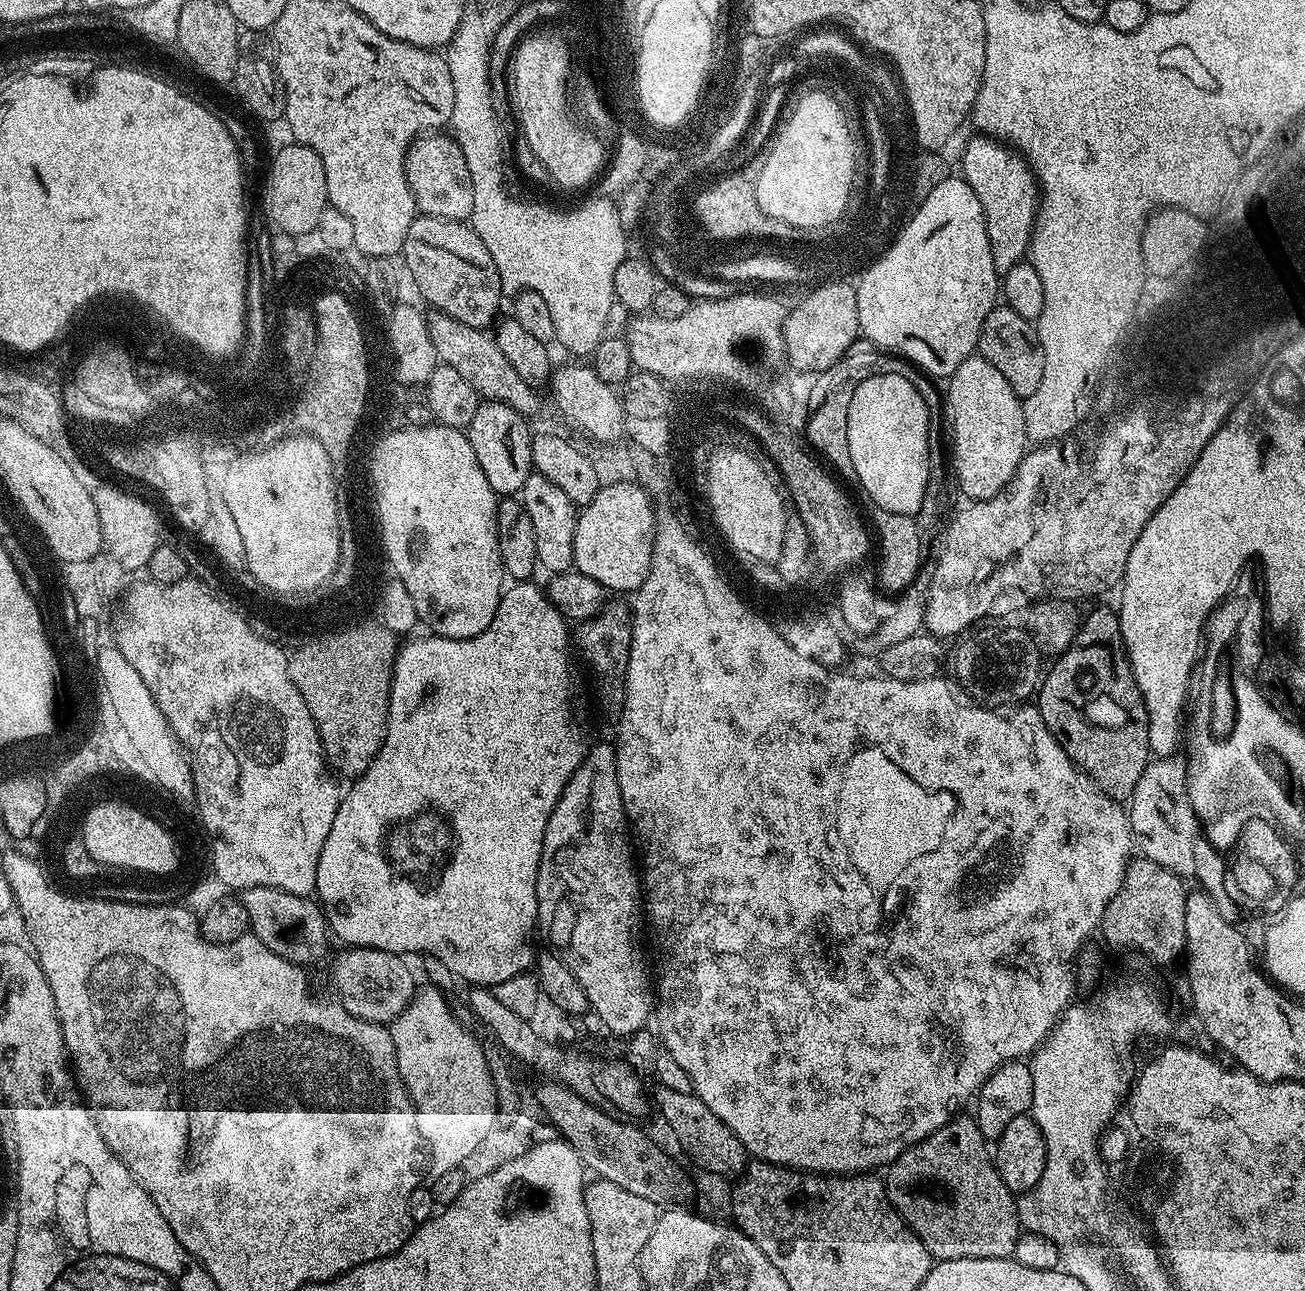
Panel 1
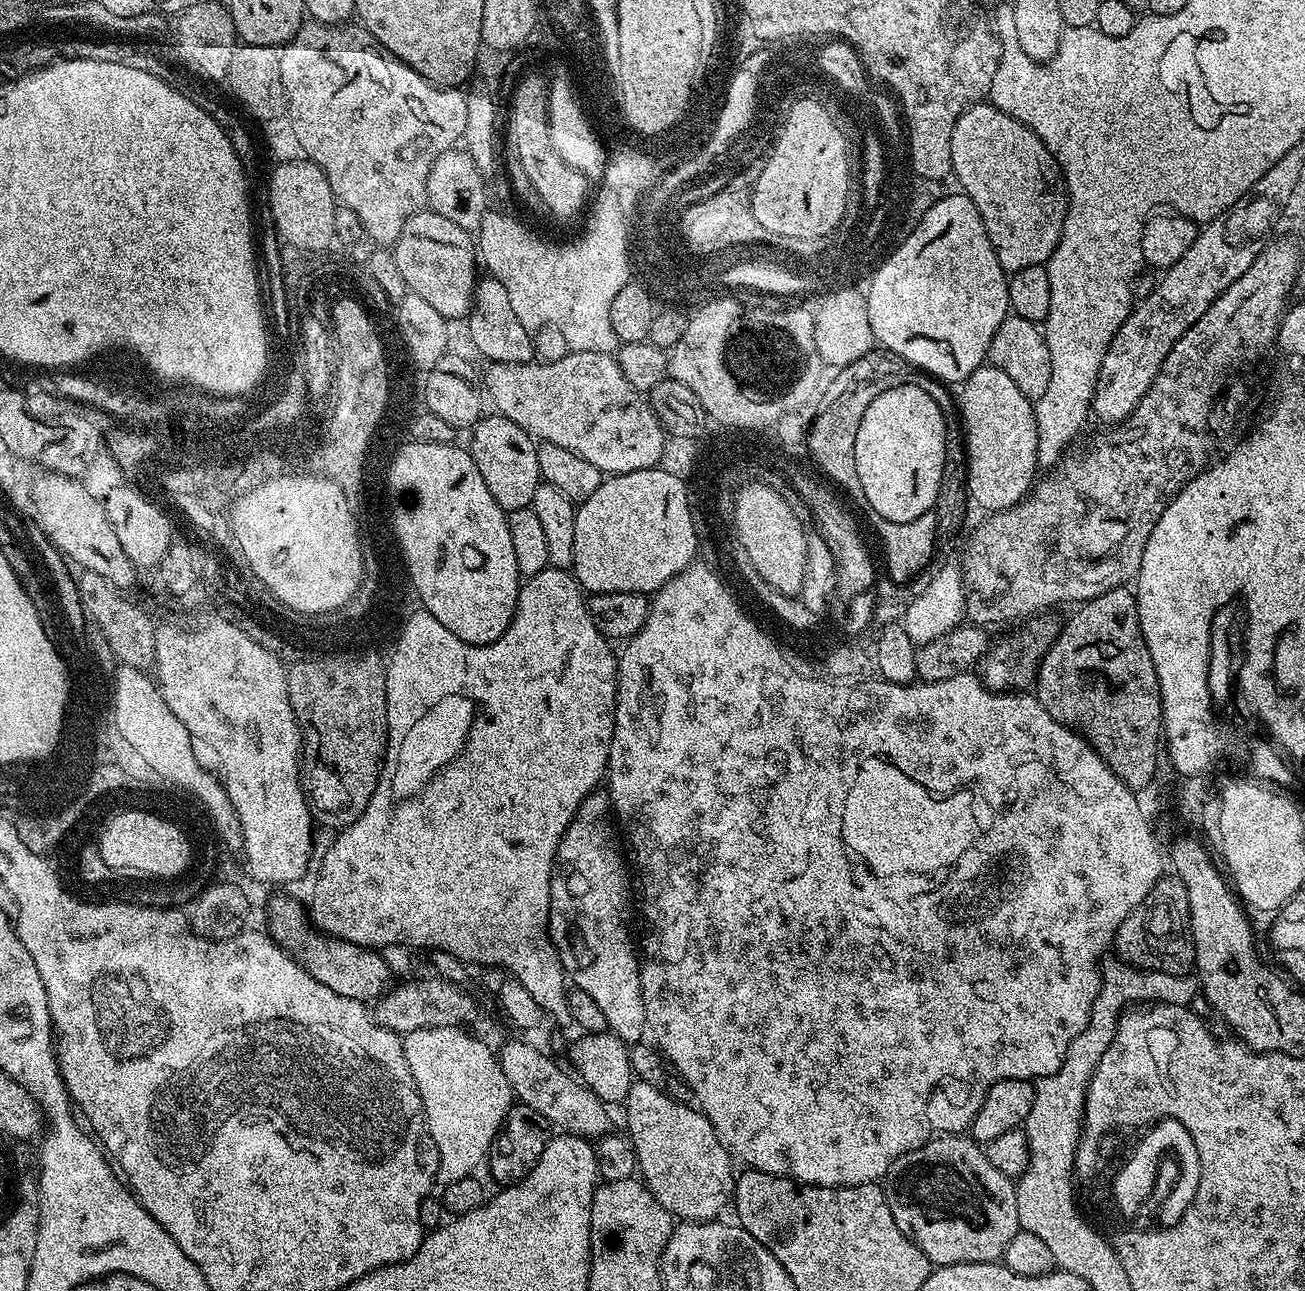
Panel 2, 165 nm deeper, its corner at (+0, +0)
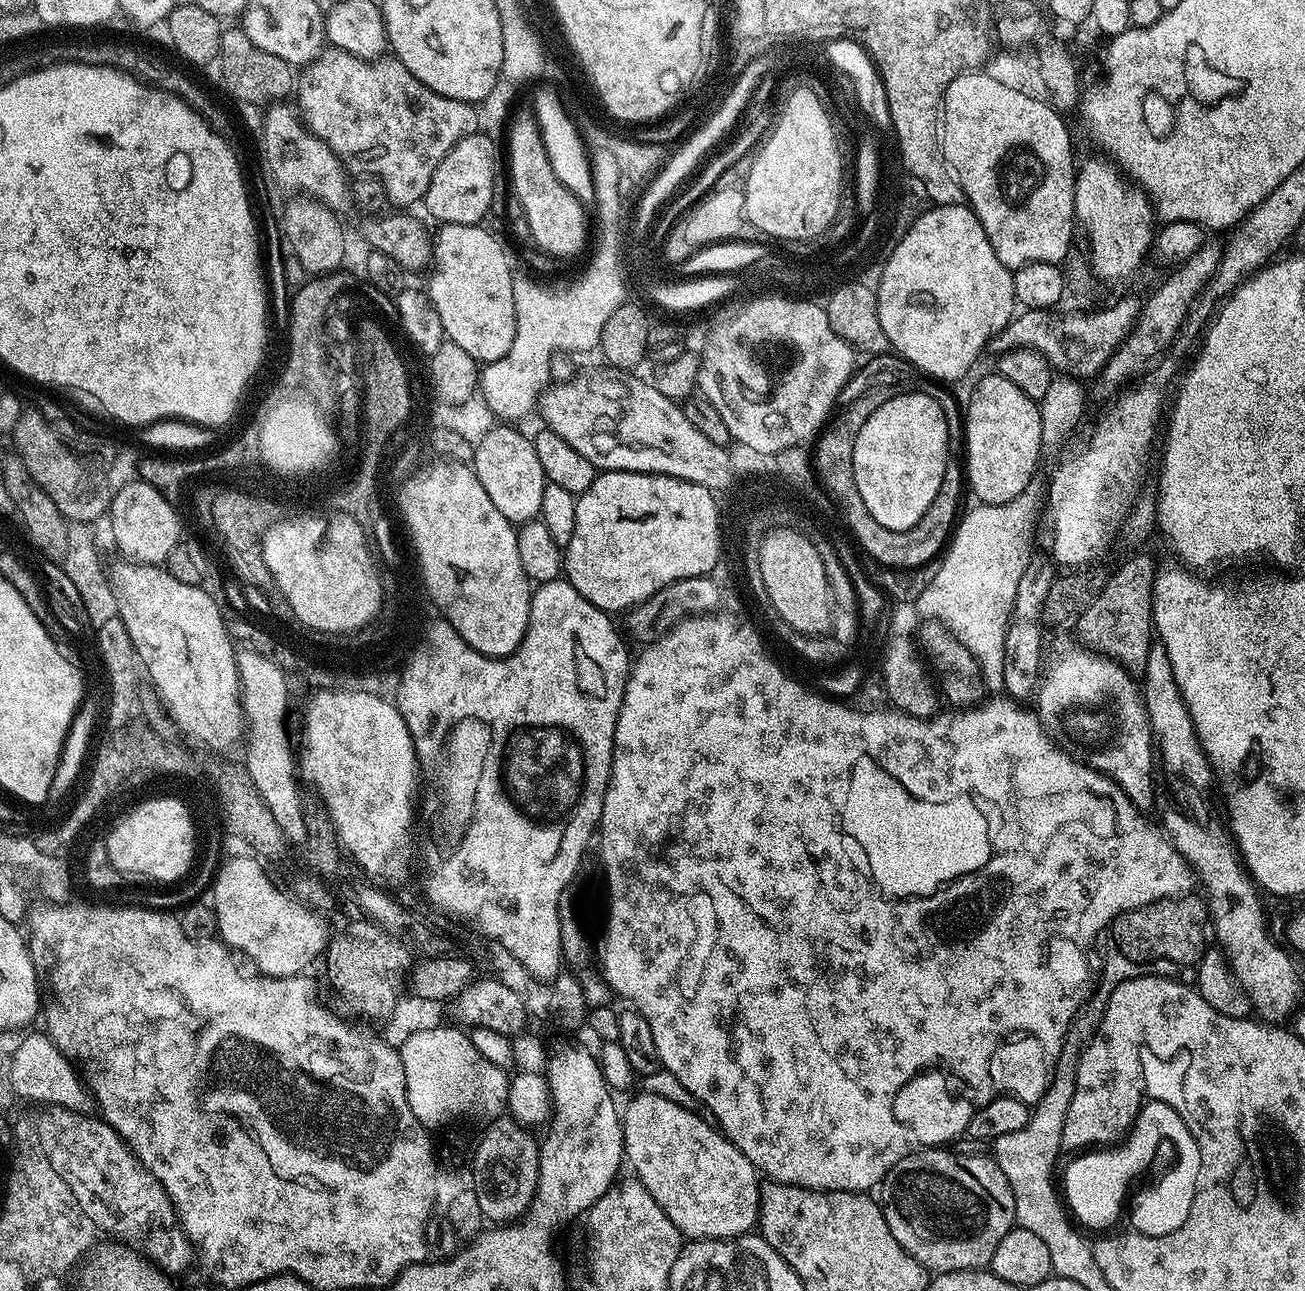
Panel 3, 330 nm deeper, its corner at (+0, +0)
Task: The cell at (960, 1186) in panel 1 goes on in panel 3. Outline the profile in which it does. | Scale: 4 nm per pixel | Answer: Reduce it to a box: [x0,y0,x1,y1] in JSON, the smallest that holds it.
[878,1146,1016,1273]

